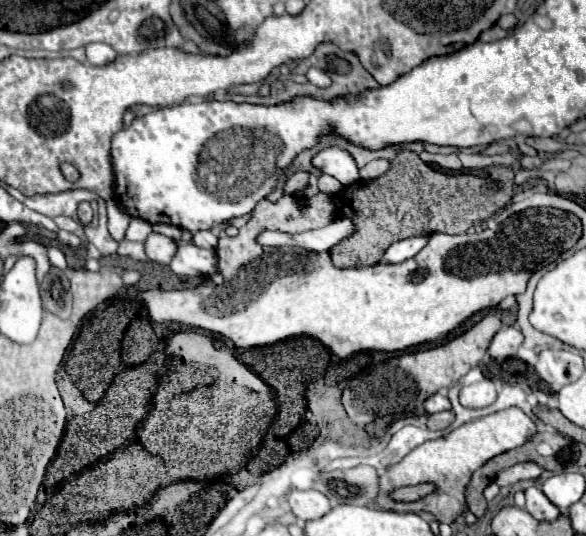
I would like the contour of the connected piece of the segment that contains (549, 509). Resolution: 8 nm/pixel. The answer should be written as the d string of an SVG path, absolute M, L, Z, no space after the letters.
M537 486L527 488L525 498L527 498L525 508L533 518L537 518L537 520L555 520L559 516L559 508L549 502L549 498L543 494L541 488L537 488Z

